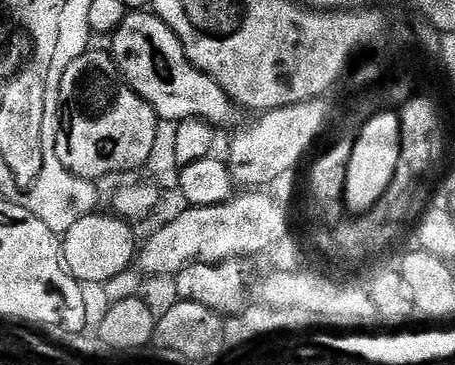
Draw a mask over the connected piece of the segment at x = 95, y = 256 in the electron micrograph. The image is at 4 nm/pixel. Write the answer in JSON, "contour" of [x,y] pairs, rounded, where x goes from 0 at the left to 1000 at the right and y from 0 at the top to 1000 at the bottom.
{"contour":[[[207,581],[169,605],[138,644],[138,715],[143,737],[180,778],[240,773],[257,762],[295,721],[305,682],[303,655],[292,655],[295,622],[246,584]]]}

